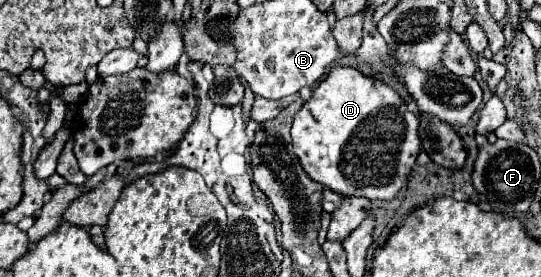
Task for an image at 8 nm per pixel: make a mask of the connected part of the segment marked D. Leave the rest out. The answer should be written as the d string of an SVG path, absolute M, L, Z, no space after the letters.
M334 67L318 83L312 99L296 113L292 143L304 171L308 171L312 179L344 197L366 197L370 201L392 201L408 181L412 167L416 165L416 157L422 151L418 119L408 111L402 97L386 83L366 77L352 67Z

